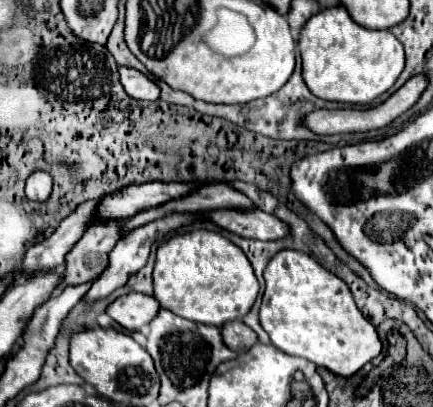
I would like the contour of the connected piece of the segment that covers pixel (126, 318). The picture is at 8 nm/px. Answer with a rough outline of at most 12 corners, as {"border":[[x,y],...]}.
{"border":[[131,292],[117,298],[107,314],[135,332],[149,324],[159,302]]}

